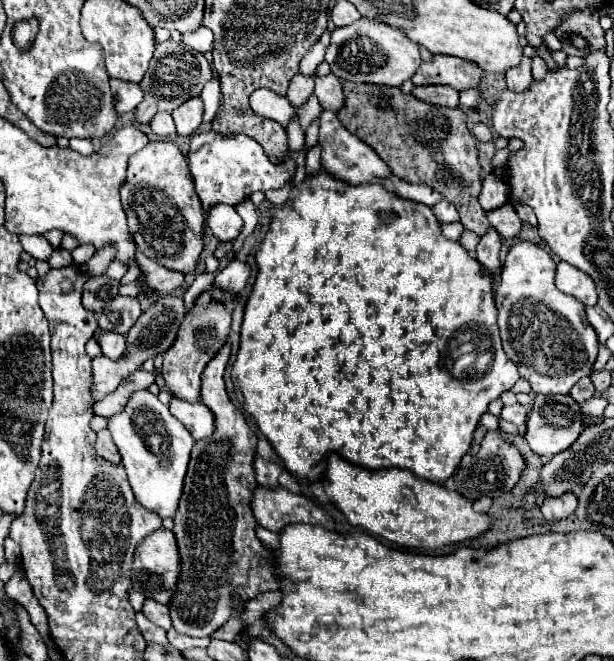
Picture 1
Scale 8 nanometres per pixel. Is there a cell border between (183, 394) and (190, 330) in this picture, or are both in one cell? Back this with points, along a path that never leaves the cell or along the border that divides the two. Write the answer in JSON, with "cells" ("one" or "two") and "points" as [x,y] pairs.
{"cells":"one","points":[[183,384]]}

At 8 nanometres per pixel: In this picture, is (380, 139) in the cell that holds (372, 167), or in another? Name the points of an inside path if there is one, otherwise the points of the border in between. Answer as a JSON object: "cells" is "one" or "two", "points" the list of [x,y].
{"cells":"two","points":[[353,134],[374,150],[378,154],[379,159],[382,159],[383,163],[390,167],[393,177],[398,178]]}

